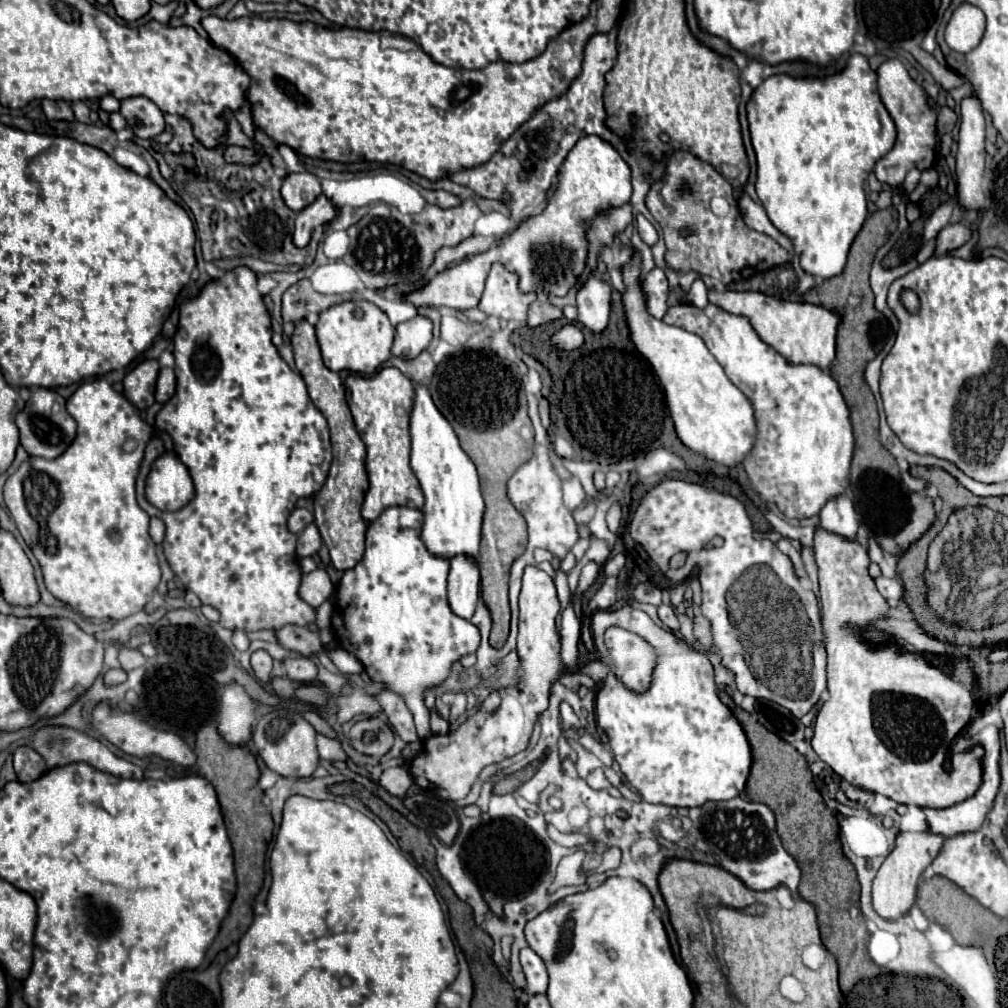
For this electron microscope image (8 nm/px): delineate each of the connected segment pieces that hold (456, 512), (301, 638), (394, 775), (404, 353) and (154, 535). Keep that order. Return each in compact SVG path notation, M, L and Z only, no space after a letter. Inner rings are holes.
M415 387L415 405L411 411L411 469L425 495L421 539L427 551L439 559L467 555L479 559L481 517L485 511L479 477L473 461L461 449L451 423L433 405L427 387Z
M283 625L275 629L275 637L279 645L283 645L289 651L301 653L305 657L311 657L315 653L325 651L321 645L321 639L317 633L313 633L309 627L299 627L299 625Z
M389 767L383 771L379 783L391 793L391 795L397 795L397 797L403 797L407 793L407 789L411 787L413 779L409 775L407 769L403 767Z
M417 315L397 325L391 353L401 359L415 359L421 351L427 349L429 341L431 341L431 321L427 317Z
M151 517L151 527L149 527L149 533L151 533L151 539L155 543L161 543L165 539L165 527L163 527L163 521L159 517Z

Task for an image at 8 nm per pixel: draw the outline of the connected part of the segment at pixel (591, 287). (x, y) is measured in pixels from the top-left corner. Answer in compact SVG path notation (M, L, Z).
M591 275L591 279L577 291L579 321L589 331L601 333L609 323L609 301L611 287L597 275Z

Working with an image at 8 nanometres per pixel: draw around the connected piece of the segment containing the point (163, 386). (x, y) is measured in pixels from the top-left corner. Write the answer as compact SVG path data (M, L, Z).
M163 367L159 371L159 379L157 379L157 391L155 391L155 399L159 403L165 403L173 397L175 393L175 387L177 387L177 379L175 379L175 373L173 369L169 367Z

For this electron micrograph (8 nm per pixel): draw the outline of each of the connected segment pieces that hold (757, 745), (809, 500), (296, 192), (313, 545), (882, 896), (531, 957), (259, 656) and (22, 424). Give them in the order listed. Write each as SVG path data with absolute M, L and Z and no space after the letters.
M721 691L719 699L731 709L735 719L739 719L753 753L751 773L747 779L747 799L761 801L771 807L777 819L777 831L785 851L799 863L801 883L799 895L809 901L817 911L819 931L823 945L839 963L839 983L847 987L847 983L855 983L855 979L863 979L863 975L875 975L881 971L867 955L869 931L865 927L865 919L859 911L859 881L853 865L841 851L839 843L839 825L835 815L823 803L823 797L813 785L813 775L805 763L805 757L797 753L795 747L789 747L783 739L763 729L757 721L751 719L741 707L733 703L733 699Z
M673 305L663 321L699 335L727 377L753 403L759 431L743 467L761 499L777 505L789 519L809 519L819 515L829 499L847 493L853 431L845 399L829 373L815 365L787 363L759 339L745 317L731 315L717 305L705 309Z
M289 173L281 185L281 197L291 211L301 211L321 195L321 181L311 173Z
M311 523L309 527L305 527L305 531L299 533L299 539L297 539L297 555L303 559L303 557L311 557L319 551L321 547L321 535L319 535L319 529Z
M931 831L901 833L897 837L895 849L885 859L885 863L881 865L881 869L873 881L873 909L883 919L895 921L895 919L899 919L911 911L911 907L915 905L915 897L917 897L919 877L931 865L935 855L939 853L939 849L943 847L943 841L945 839L941 835L933 835Z
M529 947L521 949L521 967L527 979L527 993L535 995L535 993L545 993L547 991L547 969L545 963L541 961L541 957L537 957L537 953Z
M255 651L251 657L251 665L255 671L255 677L261 683L267 683L271 679L271 667L273 667L273 659L267 655L267 651Z
M35 389L31 393L31 399L25 403L23 411L19 411L15 425L19 427L21 447L31 457L43 457L43 459L59 457L77 435L77 425L65 411L65 399L51 389Z

